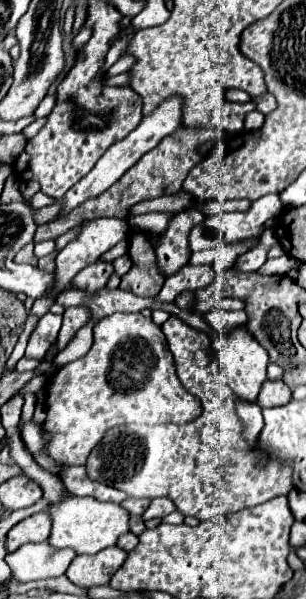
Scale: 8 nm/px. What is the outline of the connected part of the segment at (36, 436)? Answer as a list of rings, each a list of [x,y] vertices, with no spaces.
[[[32,421],[24,425],[22,429],[22,439],[26,443],[26,447],[30,449],[30,453],[34,455],[34,459],[46,469],[50,471],[50,465],[58,465],[56,461],[50,461],[50,457],[42,457],[42,427],[34,425]]]

